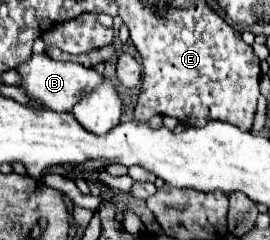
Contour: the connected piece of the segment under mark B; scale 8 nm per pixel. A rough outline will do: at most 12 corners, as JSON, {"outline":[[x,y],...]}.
{"outline":[[34,54],[16,70],[28,98],[70,112],[102,74]]}

